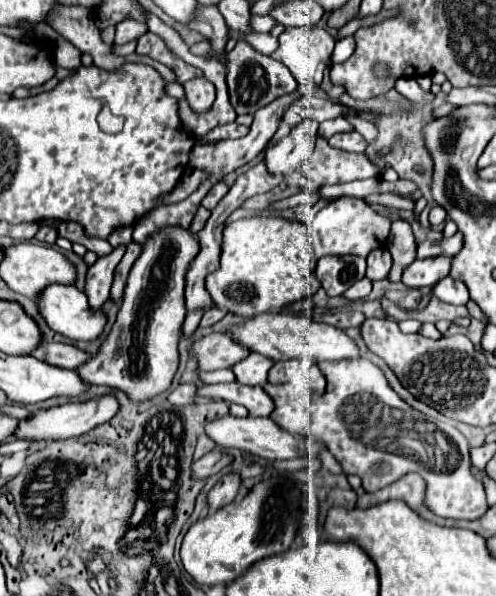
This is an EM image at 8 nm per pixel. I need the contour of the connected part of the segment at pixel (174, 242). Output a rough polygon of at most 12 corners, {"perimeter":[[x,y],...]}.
{"perimeter":[[164,229],[128,275],[108,339],[78,373],[148,401],[172,385],[190,229]]}

